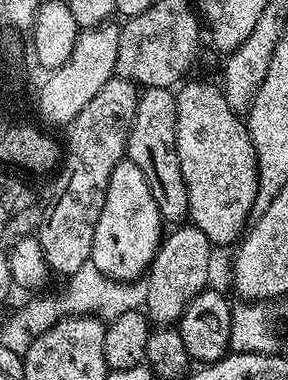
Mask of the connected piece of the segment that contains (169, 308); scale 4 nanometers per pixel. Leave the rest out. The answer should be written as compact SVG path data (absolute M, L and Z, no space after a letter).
M179 224L159 244L159 250L145 275L147 305L145 313L152 323L175 324L185 312L189 300L208 289L211 278L211 242L201 228Z

